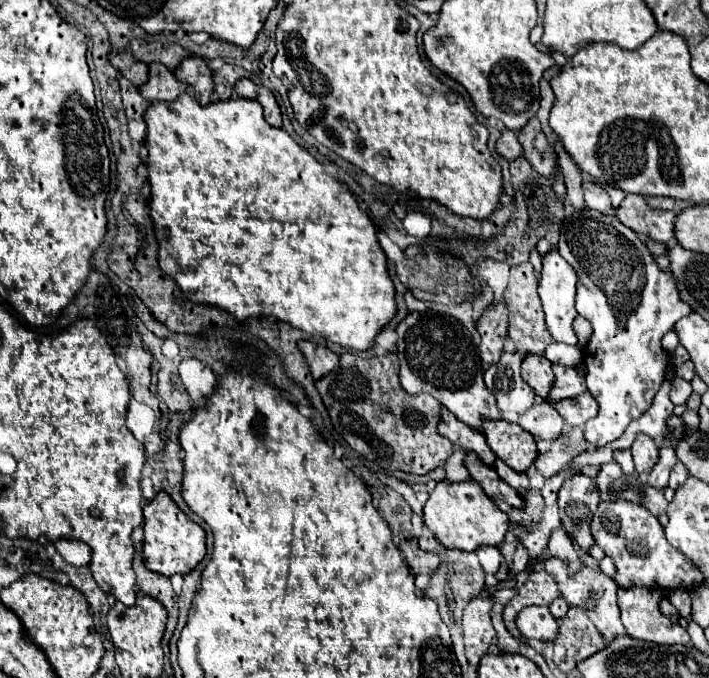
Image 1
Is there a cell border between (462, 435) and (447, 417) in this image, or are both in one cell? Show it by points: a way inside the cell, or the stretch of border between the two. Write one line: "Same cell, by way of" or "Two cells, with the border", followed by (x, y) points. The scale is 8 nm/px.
Same cell, by way of (463, 434)

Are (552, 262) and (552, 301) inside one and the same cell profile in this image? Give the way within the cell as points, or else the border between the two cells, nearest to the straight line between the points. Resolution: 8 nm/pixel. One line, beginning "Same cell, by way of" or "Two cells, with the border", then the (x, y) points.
Same cell, by way of (553, 282)

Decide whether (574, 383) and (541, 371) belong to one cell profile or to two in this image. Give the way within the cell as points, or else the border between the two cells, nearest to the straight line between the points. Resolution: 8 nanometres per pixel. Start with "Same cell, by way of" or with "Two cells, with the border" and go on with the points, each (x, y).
Two cells, with the border (549, 400), (550, 392), (552, 391), (554, 382), (556, 382), (555, 374), (554, 372), (552, 372), (552, 364)

